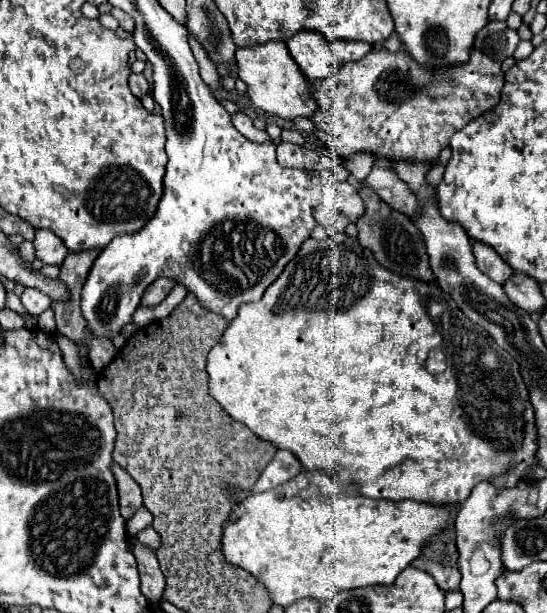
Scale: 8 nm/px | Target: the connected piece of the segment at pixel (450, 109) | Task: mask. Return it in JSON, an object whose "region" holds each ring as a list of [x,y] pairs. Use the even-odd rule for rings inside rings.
{"region":[[[373,48],[369,56],[357,62],[343,64],[333,76],[311,82],[313,98],[319,104],[311,120],[315,122],[315,136],[341,158],[347,158],[361,150],[369,150],[375,156],[383,158],[435,162],[439,158],[439,152],[449,146],[449,140],[457,130],[461,130],[473,118],[481,116],[485,110],[493,108],[503,84],[505,80],[501,64],[485,58],[479,52],[473,52],[471,62],[463,66],[449,66],[445,70],[423,70],[417,68],[417,64],[413,64],[413,58],[403,50],[391,54],[385,48]]]}

